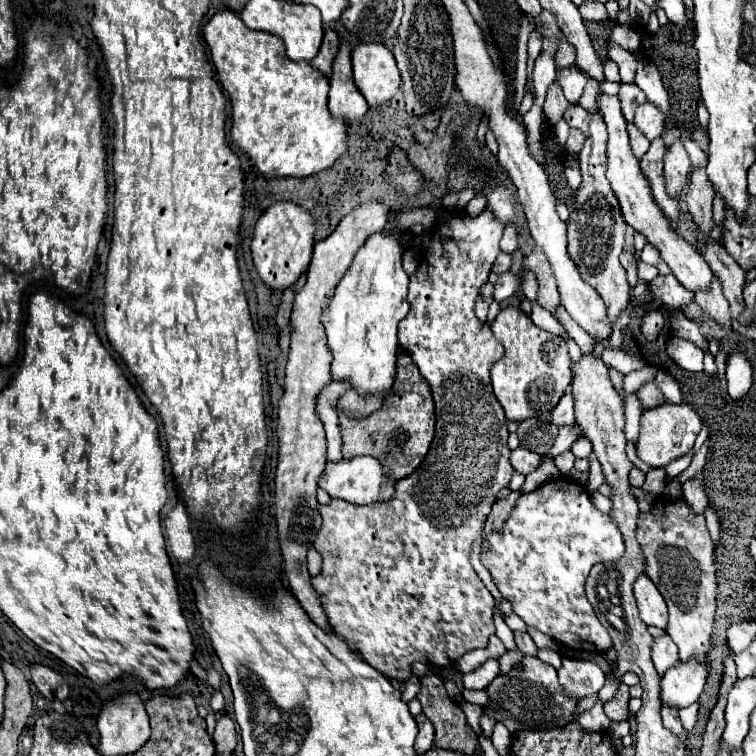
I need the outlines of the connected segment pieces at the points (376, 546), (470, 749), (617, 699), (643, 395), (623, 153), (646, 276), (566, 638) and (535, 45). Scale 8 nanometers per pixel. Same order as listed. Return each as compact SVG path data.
M484 209L474 219L452 213L448 225L432 225L432 241L420 257L416 275L410 277L410 313L400 323L398 343L412 355L422 377L432 387L436 403L434 441L418 469L396 481L392 499L372 505L332 499L330 505L320 507L322 529L314 547L322 553L324 565L322 573L312 577L312 587L320 597L328 623L334 633L356 645L368 665L400 685L410 679L416 659L438 667L456 665L468 651L486 647L488 637L496 633L492 619L494 599L470 565L470 553L500 489L508 487L514 473L506 417L490 385L490 369L502 359L504 347L474 313L474 301L500 253L502 231L504 223L490 209Z
M426 673L422 679L418 701L422 703L424 715L436 729L434 747L454 749L460 753L474 753L478 747L478 735L470 729L464 711L446 695L444 679Z
M620 683L616 695L612 701L608 701L604 705L604 713L610 717L610 721L626 721L628 719L628 685L626 683Z
M646 383L646 385L638 391L638 395L640 395L640 399L642 399L642 407L644 407L644 409L652 409L652 407L664 403L664 401L660 401L660 399L664 399L664 395L658 391L658 387L656 387L654 383Z
M602 95L602 113L606 119L606 127L608 127L608 147L606 147L606 157L608 157L608 171L606 177L620 201L622 207L622 215L626 219L626 223L634 229L646 235L646 239L660 251L662 259L666 261L666 265L672 269L674 277L692 293L696 291L704 291L710 287L714 275L708 267L708 263L702 259L702 255L696 251L694 245L690 245L688 241L684 241L678 233L674 233L674 229L670 227L670 221L662 217L662 211L658 209L658 205L654 203L652 195L650 195L650 187L646 177L640 171L638 161L634 159L630 147L628 147L628 123L622 115L620 109L620 99L618 97L608 97Z
M639 261L637 264L638 280L644 280L651 282L658 275L658 269L655 266L647 265L646 263Z
M556 479L544 483L528 495L520 495L504 527L488 539L488 545L490 551L482 557L482 563L492 573L492 579L502 597L512 603L514 613L528 627L534 627L536 631L552 637L556 643L572 649L594 653L604 653L612 649L612 637L606 631L606 627L598 621L592 605L588 603L584 595L584 583L592 565L622 559L624 543L618 527L612 523L608 515L600 513L592 505L590 495L582 485L568 479Z
M532 31L530 33L530 41L528 41L528 62L527 62L527 78L532 79L532 70L536 60L538 57L538 53L540 53L540 49L542 49L542 35L538 33L538 31Z

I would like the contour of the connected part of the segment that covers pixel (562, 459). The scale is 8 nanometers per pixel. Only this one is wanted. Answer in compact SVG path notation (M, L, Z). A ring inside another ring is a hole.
M564 451L564 453L560 453L554 461L556 461L556 467L562 471L562 473L568 473L570 469L572 469L572 465L574 465L574 453L572 451Z

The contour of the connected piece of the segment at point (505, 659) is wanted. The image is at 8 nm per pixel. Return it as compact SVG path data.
M519 650L507 651L500 658L500 672L505 675L508 674L510 669L522 660L523 656L524 655Z

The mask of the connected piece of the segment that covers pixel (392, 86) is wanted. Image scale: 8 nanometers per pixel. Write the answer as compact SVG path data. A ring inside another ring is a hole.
M364 43L352 51L352 69L358 91L370 107L388 103L400 87L394 55L382 43Z

